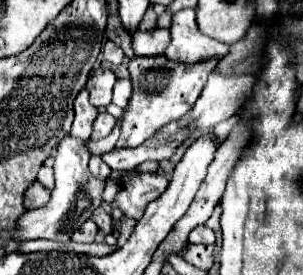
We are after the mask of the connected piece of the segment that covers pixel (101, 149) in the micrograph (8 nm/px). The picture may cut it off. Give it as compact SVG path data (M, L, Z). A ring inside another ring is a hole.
M121 120L115 124L113 132L111 132L107 138L89 140L89 142L85 142L85 148L89 148L89 154L91 154L91 156L103 156L105 152L109 152L109 150L115 148L115 142L117 142L117 138L119 138L119 132L121 132Z

